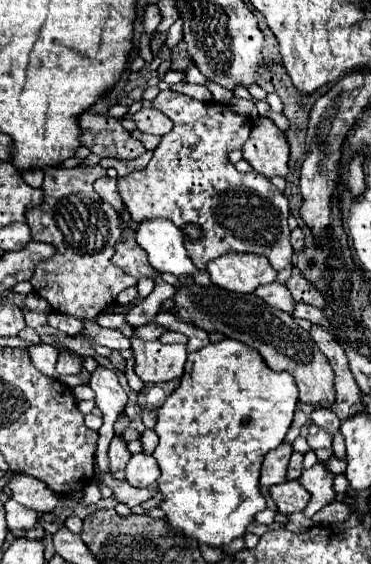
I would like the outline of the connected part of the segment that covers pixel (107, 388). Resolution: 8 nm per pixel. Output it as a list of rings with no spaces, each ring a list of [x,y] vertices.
[[[98,367],[90,377],[90,387],[96,393],[96,405],[102,411],[102,427],[98,431],[98,449],[96,449],[96,467],[108,471],[108,445],[114,439],[114,423],[122,415],[128,395],[118,383],[118,377],[112,369]]]

